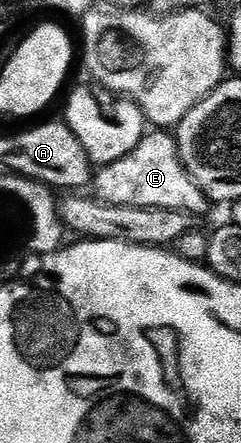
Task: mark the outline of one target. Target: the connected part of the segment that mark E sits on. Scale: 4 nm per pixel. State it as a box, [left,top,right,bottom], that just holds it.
[95,131,210,215]

